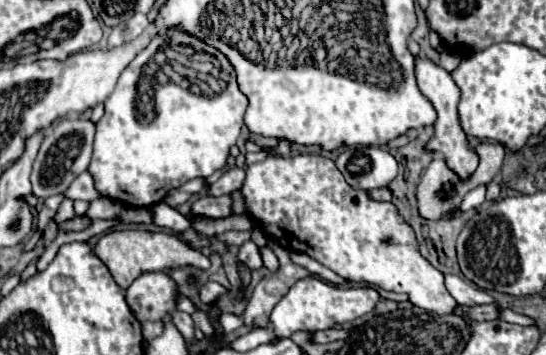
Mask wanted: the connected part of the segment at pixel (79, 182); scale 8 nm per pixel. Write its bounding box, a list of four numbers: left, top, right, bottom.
[63,171,99,201]

